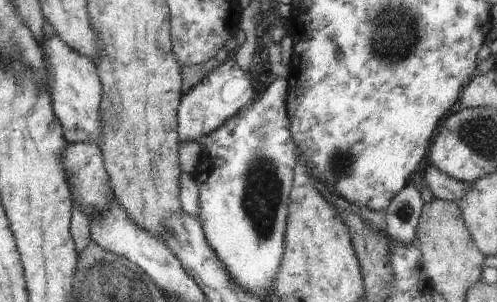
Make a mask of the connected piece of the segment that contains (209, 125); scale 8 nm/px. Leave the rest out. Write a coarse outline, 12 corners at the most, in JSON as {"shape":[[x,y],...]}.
{"shape":[[225,60],[177,106],[197,142],[253,102],[255,80]]}

